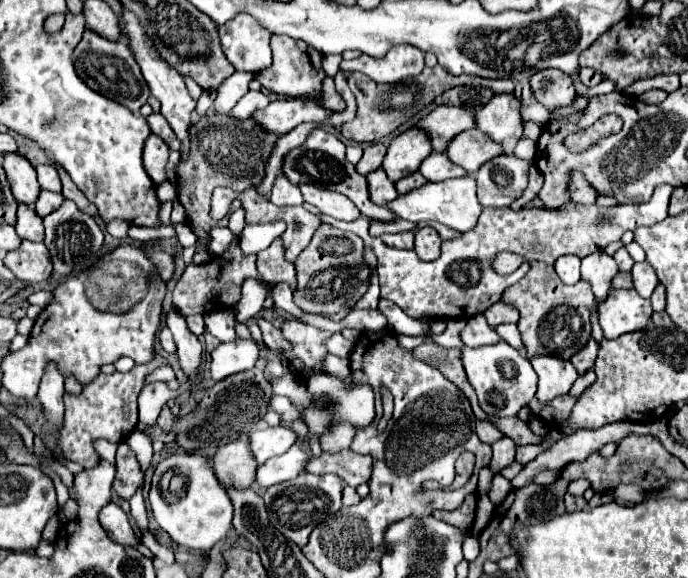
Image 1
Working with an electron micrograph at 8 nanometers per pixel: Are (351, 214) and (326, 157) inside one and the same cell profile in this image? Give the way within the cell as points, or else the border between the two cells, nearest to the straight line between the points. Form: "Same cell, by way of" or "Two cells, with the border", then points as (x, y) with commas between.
Two cells, with the border (297, 187), (300, 184), (311, 184), (312, 186), (344, 194), (345, 197), (348, 197), (353, 202), (353, 205), (356, 205), (361, 215)

